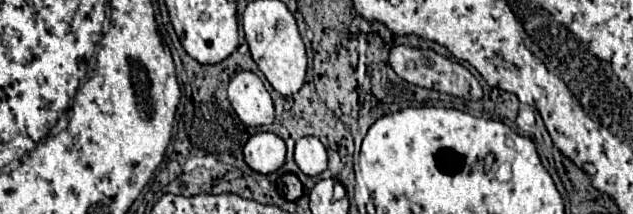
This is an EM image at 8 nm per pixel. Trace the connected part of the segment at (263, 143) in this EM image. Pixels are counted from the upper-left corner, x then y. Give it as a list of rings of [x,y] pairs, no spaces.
[[[261,131],[247,141],[243,155],[253,171],[273,173],[285,163],[285,141],[275,133]]]

